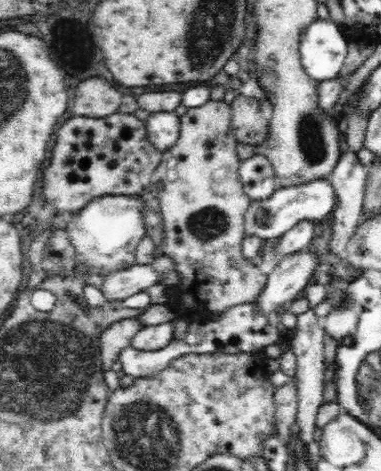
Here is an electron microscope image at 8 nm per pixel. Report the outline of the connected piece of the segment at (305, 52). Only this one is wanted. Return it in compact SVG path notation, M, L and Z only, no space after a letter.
M330 18L316 19L311 24L303 28L300 36L299 52L300 62L303 65L304 72L319 83L324 80L331 80L339 75L347 54L347 44L349 38L341 33L341 28Z

